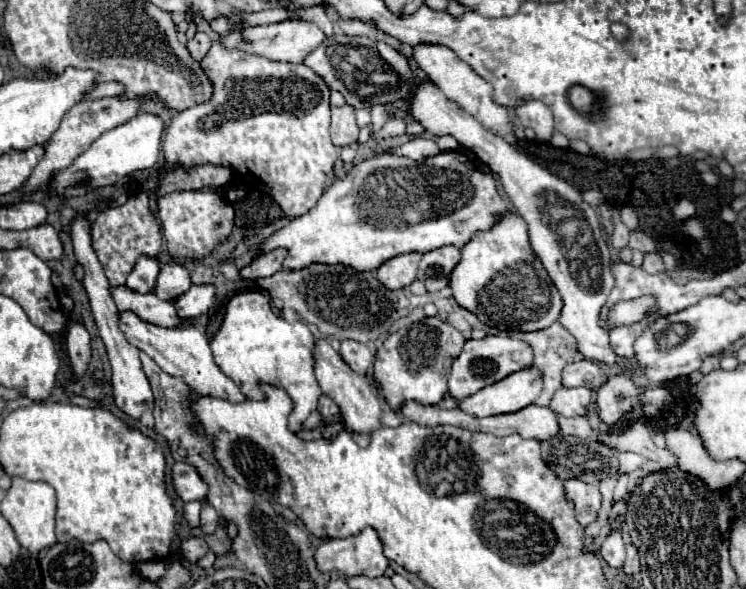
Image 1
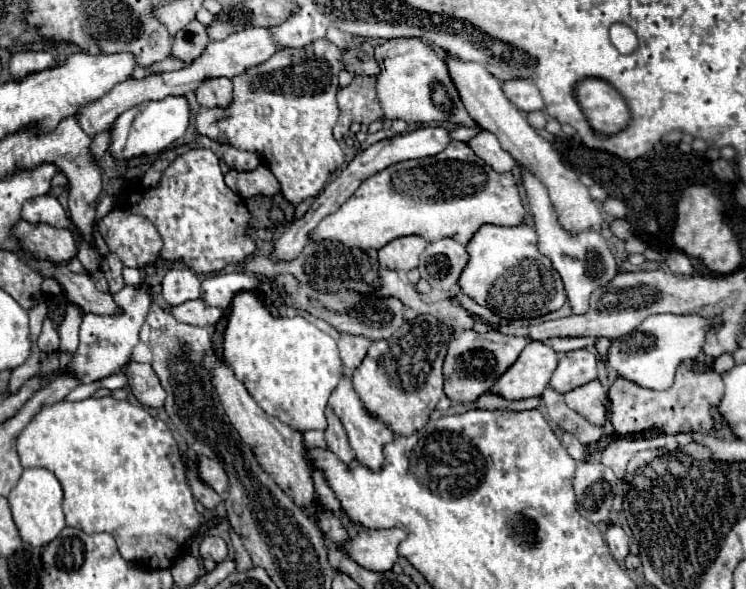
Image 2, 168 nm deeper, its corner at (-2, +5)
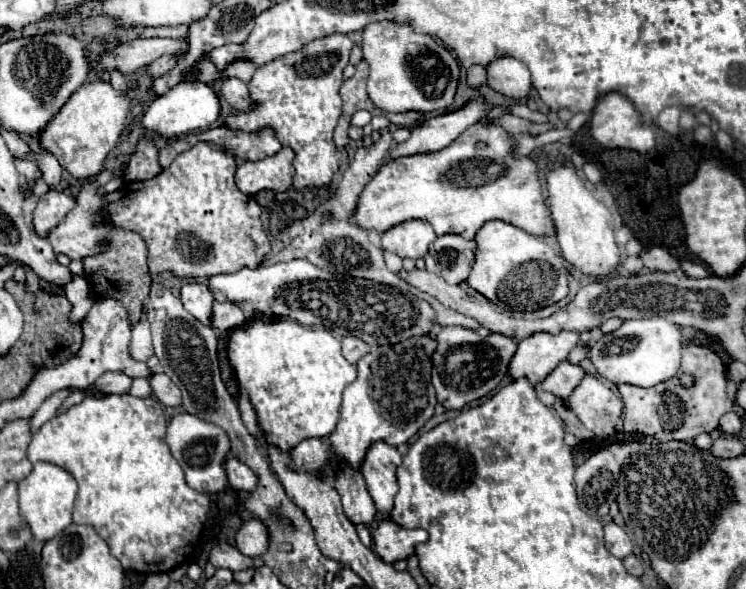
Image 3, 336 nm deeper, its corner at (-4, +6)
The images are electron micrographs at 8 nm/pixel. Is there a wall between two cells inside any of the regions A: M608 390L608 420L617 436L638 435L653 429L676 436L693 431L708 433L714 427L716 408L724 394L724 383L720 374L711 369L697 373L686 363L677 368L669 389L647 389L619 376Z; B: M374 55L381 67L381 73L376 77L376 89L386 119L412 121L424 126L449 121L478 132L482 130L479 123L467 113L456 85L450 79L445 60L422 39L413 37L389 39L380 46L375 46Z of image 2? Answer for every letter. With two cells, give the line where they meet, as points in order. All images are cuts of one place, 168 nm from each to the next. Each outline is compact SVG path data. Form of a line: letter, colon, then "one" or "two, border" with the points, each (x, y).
A: one
B: one

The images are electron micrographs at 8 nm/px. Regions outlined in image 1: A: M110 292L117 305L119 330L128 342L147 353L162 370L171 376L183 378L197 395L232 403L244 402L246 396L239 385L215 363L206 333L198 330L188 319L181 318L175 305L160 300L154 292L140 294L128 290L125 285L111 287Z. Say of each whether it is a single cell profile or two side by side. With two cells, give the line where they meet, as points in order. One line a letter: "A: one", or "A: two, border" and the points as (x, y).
A: two, border (118, 311), (129, 309), (134, 311), (143, 320), (165, 327), (174, 327), (190, 321)

